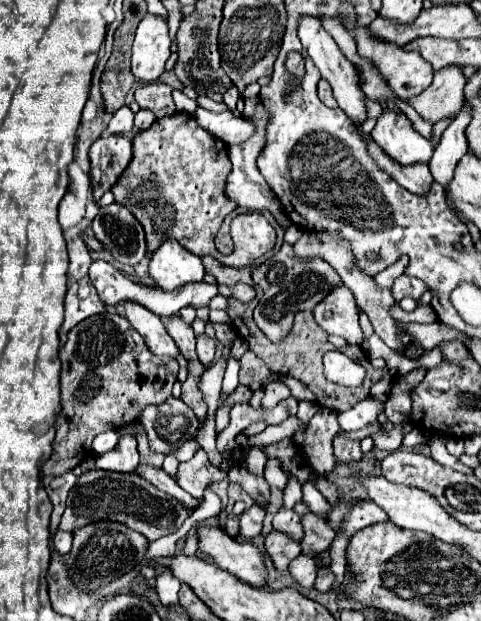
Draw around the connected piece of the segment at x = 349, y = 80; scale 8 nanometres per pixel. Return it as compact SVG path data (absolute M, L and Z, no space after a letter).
M309 16L301 18L301 22L299 22L299 40L301 40L303 48L307 50L307 54L311 56L311 60L315 62L315 66L319 68L321 76L325 80L329 80L329 84L333 88L333 96L335 96L339 108L349 116L351 122L363 124L367 120L367 104L365 104L363 90L359 88L359 76L355 72L355 66L343 56L343 52L335 44L335 40L325 32L325 28L321 26L321 22L317 18L309 18Z

